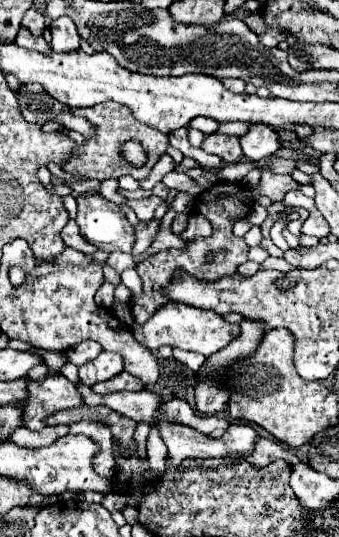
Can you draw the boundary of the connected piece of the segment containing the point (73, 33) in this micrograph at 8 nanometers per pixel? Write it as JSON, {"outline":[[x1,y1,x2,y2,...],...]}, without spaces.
{"outline":[[60,17,56,21,50,23,50,31,52,31,52,49,58,53,70,53,70,51,78,51,80,49,80,35,72,23,72,19]]}

